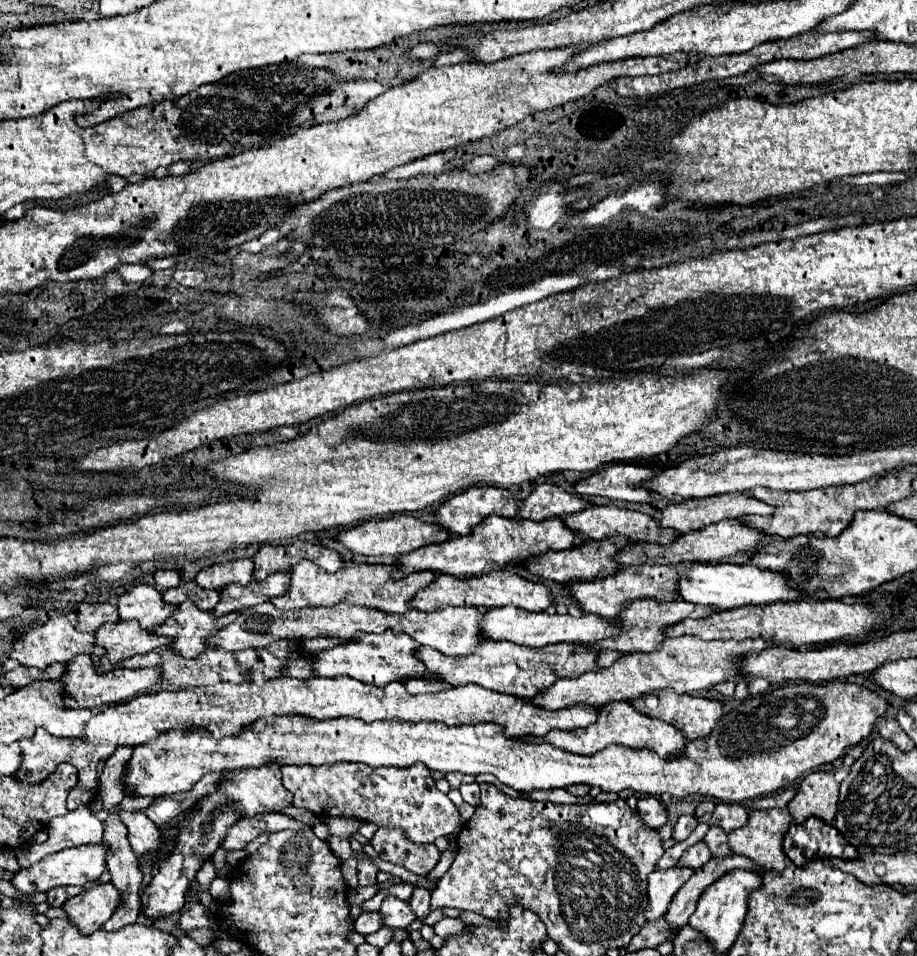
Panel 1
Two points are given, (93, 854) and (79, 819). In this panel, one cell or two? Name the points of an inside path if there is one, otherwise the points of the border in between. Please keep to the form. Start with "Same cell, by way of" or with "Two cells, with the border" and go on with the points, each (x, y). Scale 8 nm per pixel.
Two cells, with the border (20, 869), (29, 868), (31, 865), (41, 861), (43, 857), (57, 853), (57, 851), (103, 841)

